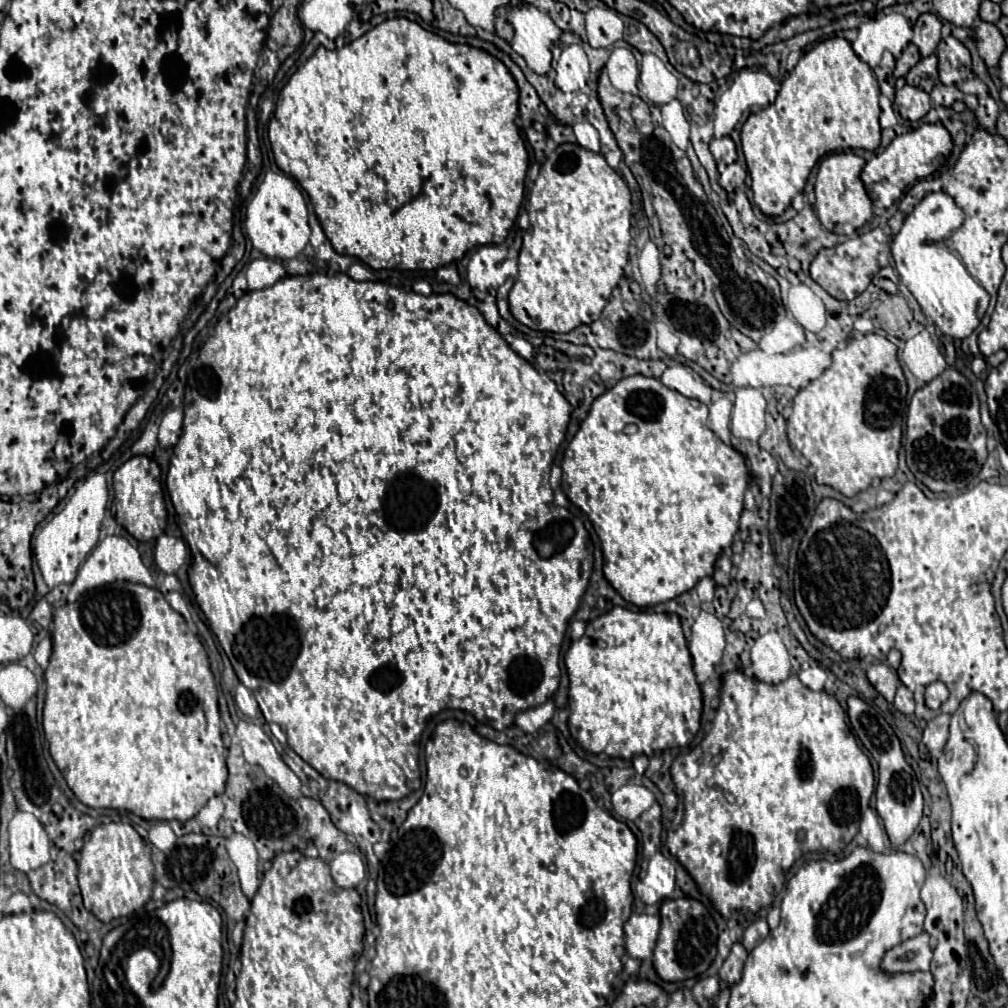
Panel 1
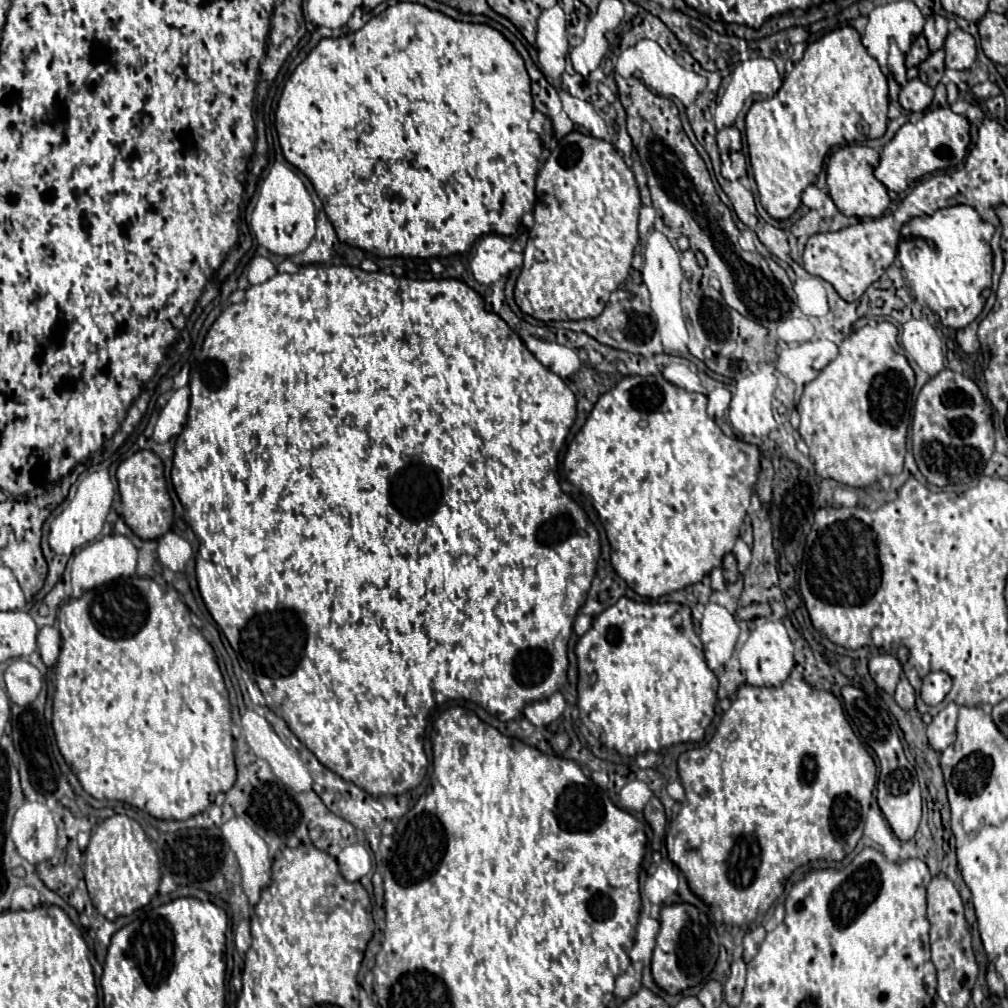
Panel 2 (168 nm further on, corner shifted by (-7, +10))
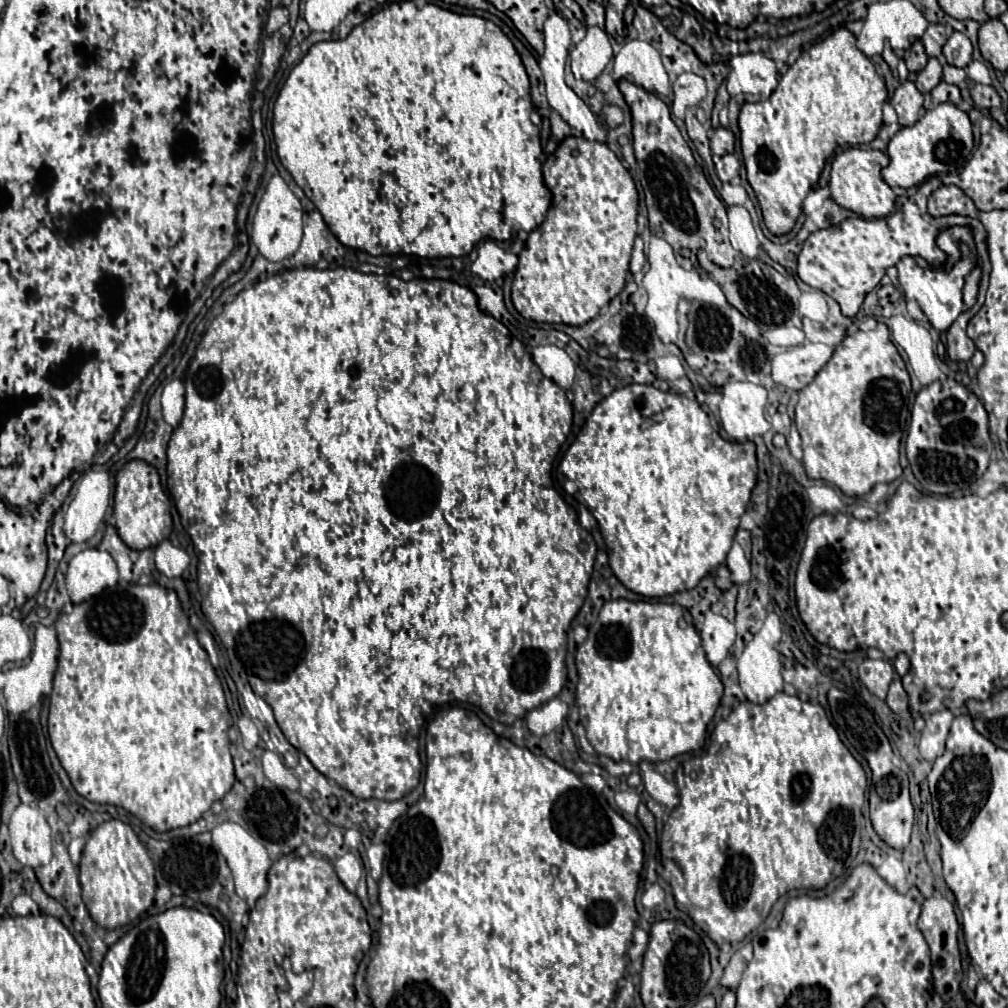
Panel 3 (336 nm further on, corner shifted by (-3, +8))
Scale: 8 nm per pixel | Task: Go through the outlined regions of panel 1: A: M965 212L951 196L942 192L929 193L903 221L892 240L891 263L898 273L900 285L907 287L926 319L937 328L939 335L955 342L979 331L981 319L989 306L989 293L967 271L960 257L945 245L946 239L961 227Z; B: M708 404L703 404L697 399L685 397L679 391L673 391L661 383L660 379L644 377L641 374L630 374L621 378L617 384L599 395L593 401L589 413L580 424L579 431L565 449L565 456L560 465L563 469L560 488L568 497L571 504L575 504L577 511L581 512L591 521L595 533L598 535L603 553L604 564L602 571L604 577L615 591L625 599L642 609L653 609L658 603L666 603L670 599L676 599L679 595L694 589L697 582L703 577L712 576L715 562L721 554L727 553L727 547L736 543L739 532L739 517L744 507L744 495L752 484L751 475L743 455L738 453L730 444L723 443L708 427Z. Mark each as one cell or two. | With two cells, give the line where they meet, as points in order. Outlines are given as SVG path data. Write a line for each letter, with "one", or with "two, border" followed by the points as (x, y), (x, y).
A: one
B: one

